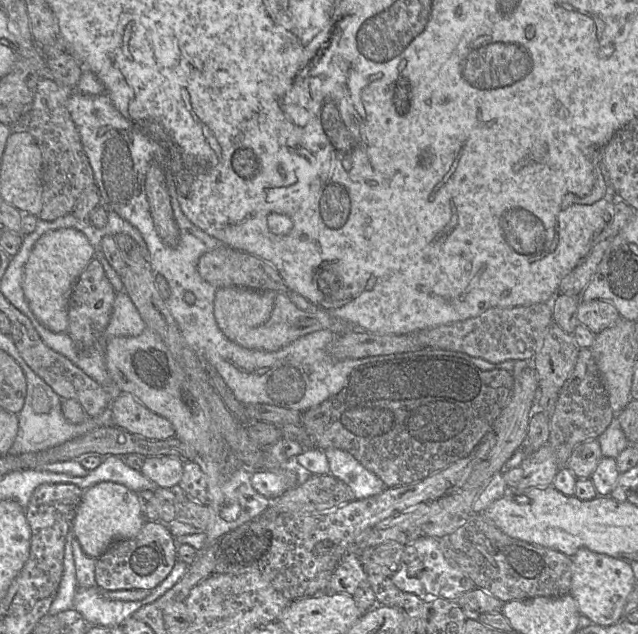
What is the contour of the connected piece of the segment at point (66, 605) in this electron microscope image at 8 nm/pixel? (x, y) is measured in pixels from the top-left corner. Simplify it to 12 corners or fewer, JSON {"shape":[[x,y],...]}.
{"shape":[[73,527],[64,549],[64,569],[48,614],[73,607],[78,588]]}

